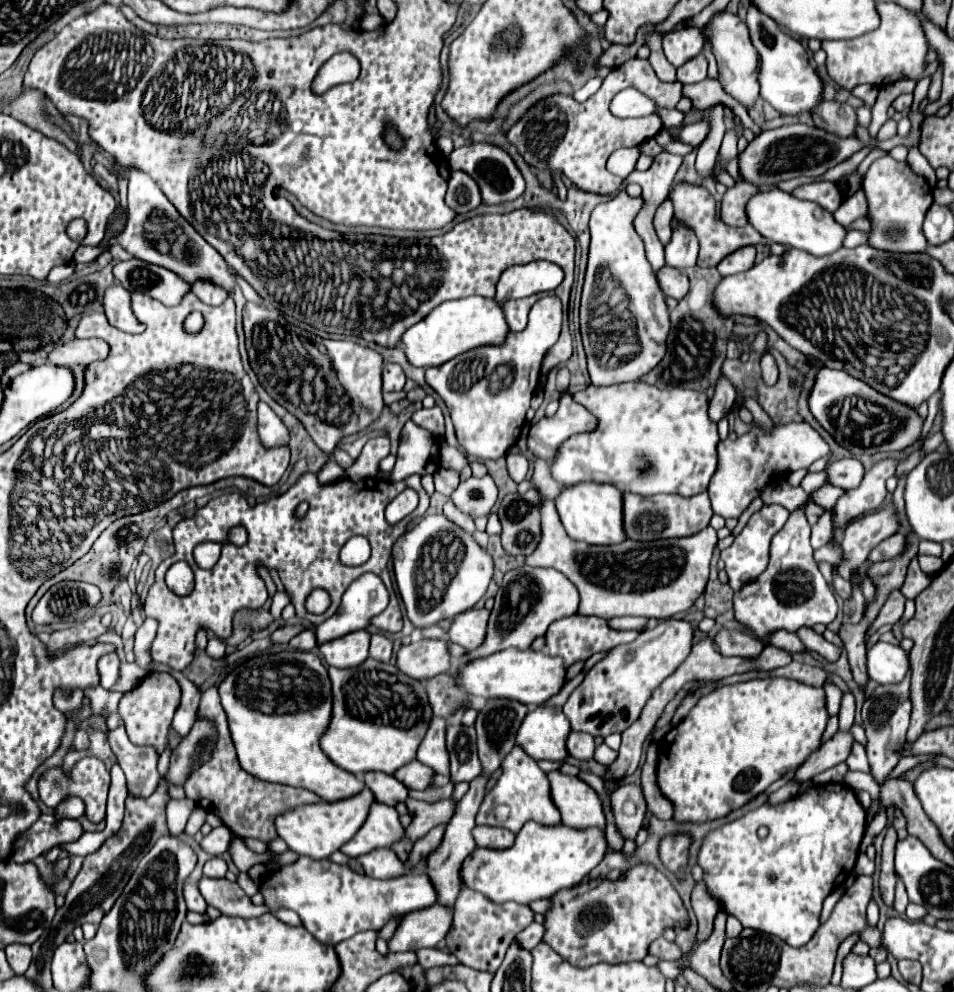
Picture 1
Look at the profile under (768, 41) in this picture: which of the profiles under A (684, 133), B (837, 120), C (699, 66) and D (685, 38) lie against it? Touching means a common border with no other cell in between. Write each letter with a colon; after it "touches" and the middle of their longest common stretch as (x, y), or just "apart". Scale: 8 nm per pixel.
A: apart
B: touches (817, 107)
C: apart
D: apart

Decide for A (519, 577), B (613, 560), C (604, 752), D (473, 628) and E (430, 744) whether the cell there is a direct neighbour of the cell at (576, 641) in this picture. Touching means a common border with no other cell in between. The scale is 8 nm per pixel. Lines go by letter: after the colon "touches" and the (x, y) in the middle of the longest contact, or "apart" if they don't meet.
A: touches (558, 619)
B: touches (593, 615)
C: apart
D: apart
E: apart

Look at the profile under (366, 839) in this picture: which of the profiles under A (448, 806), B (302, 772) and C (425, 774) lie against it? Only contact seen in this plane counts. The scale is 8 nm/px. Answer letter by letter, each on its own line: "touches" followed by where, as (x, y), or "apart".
A: touches (401, 840)
B: apart
C: apart

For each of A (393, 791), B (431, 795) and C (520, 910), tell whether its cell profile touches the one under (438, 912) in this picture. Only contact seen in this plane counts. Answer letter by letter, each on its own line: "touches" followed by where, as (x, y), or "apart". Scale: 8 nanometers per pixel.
A: apart
B: apart
C: touches (451, 922)

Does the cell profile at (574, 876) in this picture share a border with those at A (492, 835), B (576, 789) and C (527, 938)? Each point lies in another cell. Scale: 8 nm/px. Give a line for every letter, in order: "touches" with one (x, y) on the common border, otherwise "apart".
A: touches (498, 848)
B: touches (582, 828)
C: apart

